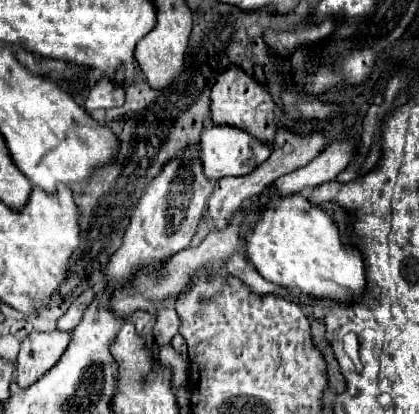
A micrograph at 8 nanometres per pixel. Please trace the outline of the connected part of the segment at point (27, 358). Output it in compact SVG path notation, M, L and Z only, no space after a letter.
M32 332L20 346L16 362L16 382L22 388L28 388L40 380L50 368L54 368L60 356L70 344L70 332Z

